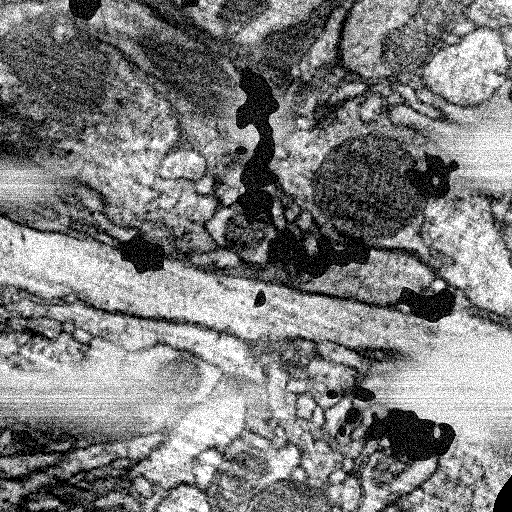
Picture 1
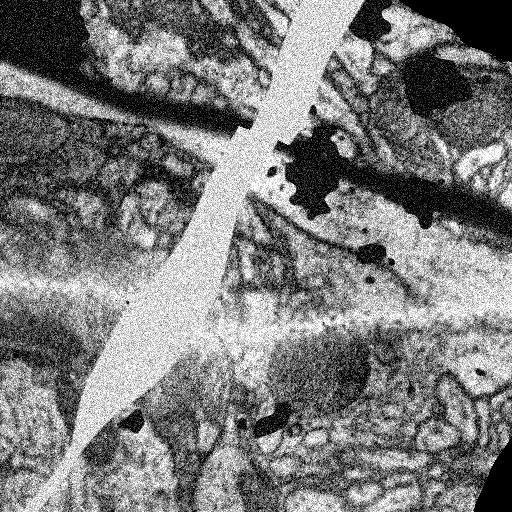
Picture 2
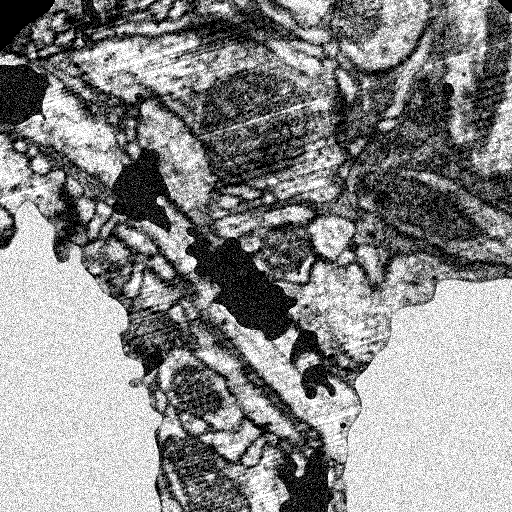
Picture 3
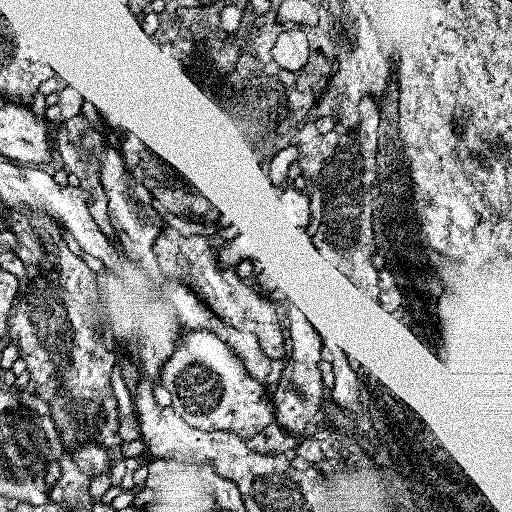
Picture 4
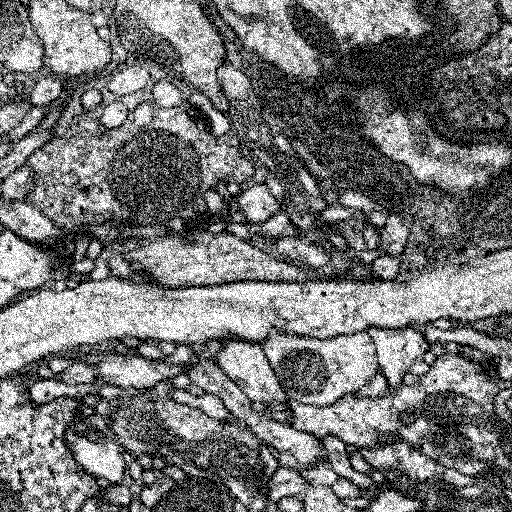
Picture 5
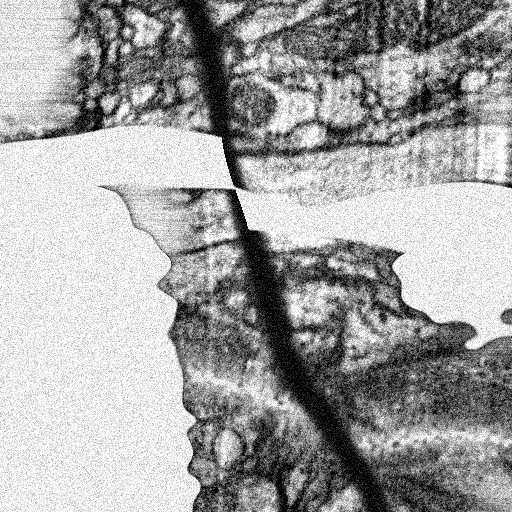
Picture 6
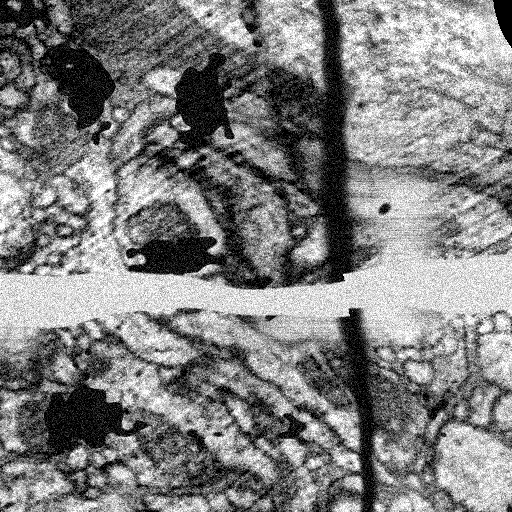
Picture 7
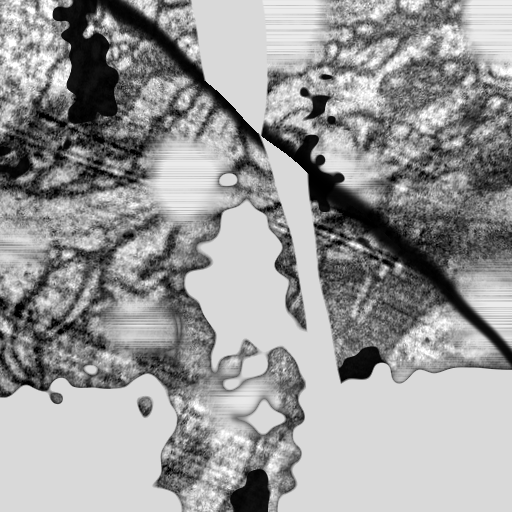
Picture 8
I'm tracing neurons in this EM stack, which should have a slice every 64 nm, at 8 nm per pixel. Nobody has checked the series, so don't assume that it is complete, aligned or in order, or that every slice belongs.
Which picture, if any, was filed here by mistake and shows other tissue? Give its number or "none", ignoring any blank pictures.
none

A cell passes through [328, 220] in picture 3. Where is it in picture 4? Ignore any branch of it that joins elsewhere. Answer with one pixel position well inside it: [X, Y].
[293, 208]

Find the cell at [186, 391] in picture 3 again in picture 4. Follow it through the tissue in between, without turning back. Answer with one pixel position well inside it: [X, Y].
[213, 393]

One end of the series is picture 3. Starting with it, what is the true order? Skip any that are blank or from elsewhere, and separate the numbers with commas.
3, 1, 6, 2, 5, 8, 4, 7

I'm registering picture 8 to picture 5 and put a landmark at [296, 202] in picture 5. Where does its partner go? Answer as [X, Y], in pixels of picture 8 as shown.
[335, 277]

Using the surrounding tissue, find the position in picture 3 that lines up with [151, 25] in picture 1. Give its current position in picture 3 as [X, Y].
[507, 226]

